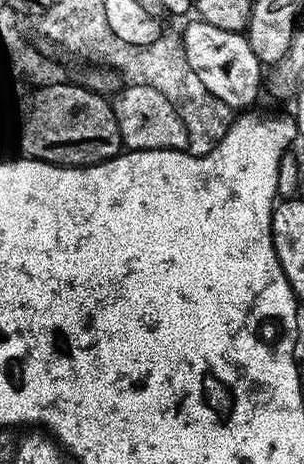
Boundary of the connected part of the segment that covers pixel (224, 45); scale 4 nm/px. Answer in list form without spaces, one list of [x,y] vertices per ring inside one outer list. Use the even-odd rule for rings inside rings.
[[[191,20],[186,22],[188,25],[184,27],[183,33],[181,32],[185,59],[189,59],[189,67],[193,67],[193,71],[197,71],[197,76],[201,78],[201,83],[205,83],[205,87],[209,87],[213,95],[217,95],[220,105],[227,105],[233,111],[250,110],[254,106],[251,104],[259,97],[259,89],[261,93],[261,86],[265,81],[265,69],[257,59],[253,47],[249,47],[246,36],[243,33],[225,31],[222,27],[213,27],[213,23]]]

